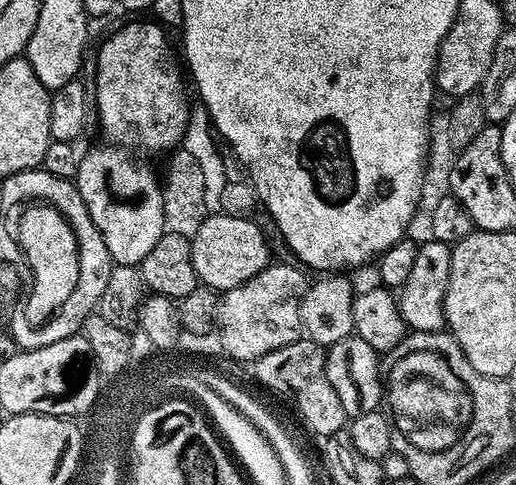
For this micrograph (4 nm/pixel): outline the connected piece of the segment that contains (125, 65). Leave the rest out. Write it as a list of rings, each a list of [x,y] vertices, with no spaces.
[[[150,19],[139,20],[136,24],[116,27],[97,48],[96,74],[93,81],[93,104],[99,107],[99,124],[111,144],[103,144],[92,152],[83,152],[79,162],[79,173],[74,183],[79,189],[85,206],[89,206],[89,218],[93,218],[95,232],[103,239],[102,247],[111,255],[116,265],[142,265],[145,254],[157,246],[163,237],[163,190],[160,181],[155,181],[147,164],[138,164],[127,148],[144,148],[147,152],[159,152],[162,148],[171,150],[182,141],[189,127],[187,121],[187,96],[183,93],[183,80],[175,65],[175,56],[167,45],[167,36],[158,23]]]

